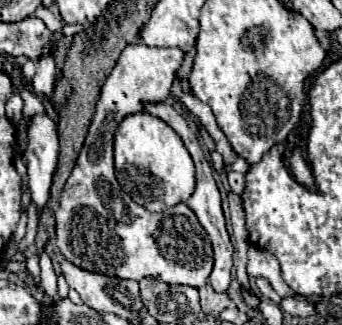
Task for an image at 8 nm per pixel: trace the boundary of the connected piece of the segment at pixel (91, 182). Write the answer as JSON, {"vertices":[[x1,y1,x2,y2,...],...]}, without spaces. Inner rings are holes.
{"vertices":[[129,44,119,60,113,72,109,74,105,86,101,88,101,98,97,102,97,112,91,120,85,144,79,152,77,164,73,172,69,174,59,210,55,212,57,218,57,248,61,256,89,272,105,274,105,276,117,276,127,280,141,280,141,278,159,278,167,284,187,284,193,288,201,288,207,284,207,278,213,270,213,250,211,242,199,224,197,216,185,206,177,204,173,208,167,208,165,212,149,212,143,206,135,204,123,190,119,190,119,182,115,178,113,170,113,136,117,132,117,126,121,120,129,114,145,112,145,104,159,104,165,102,171,92,171,82,175,72,179,70,183,62,183,52,179,48,155,48,147,44]]}

